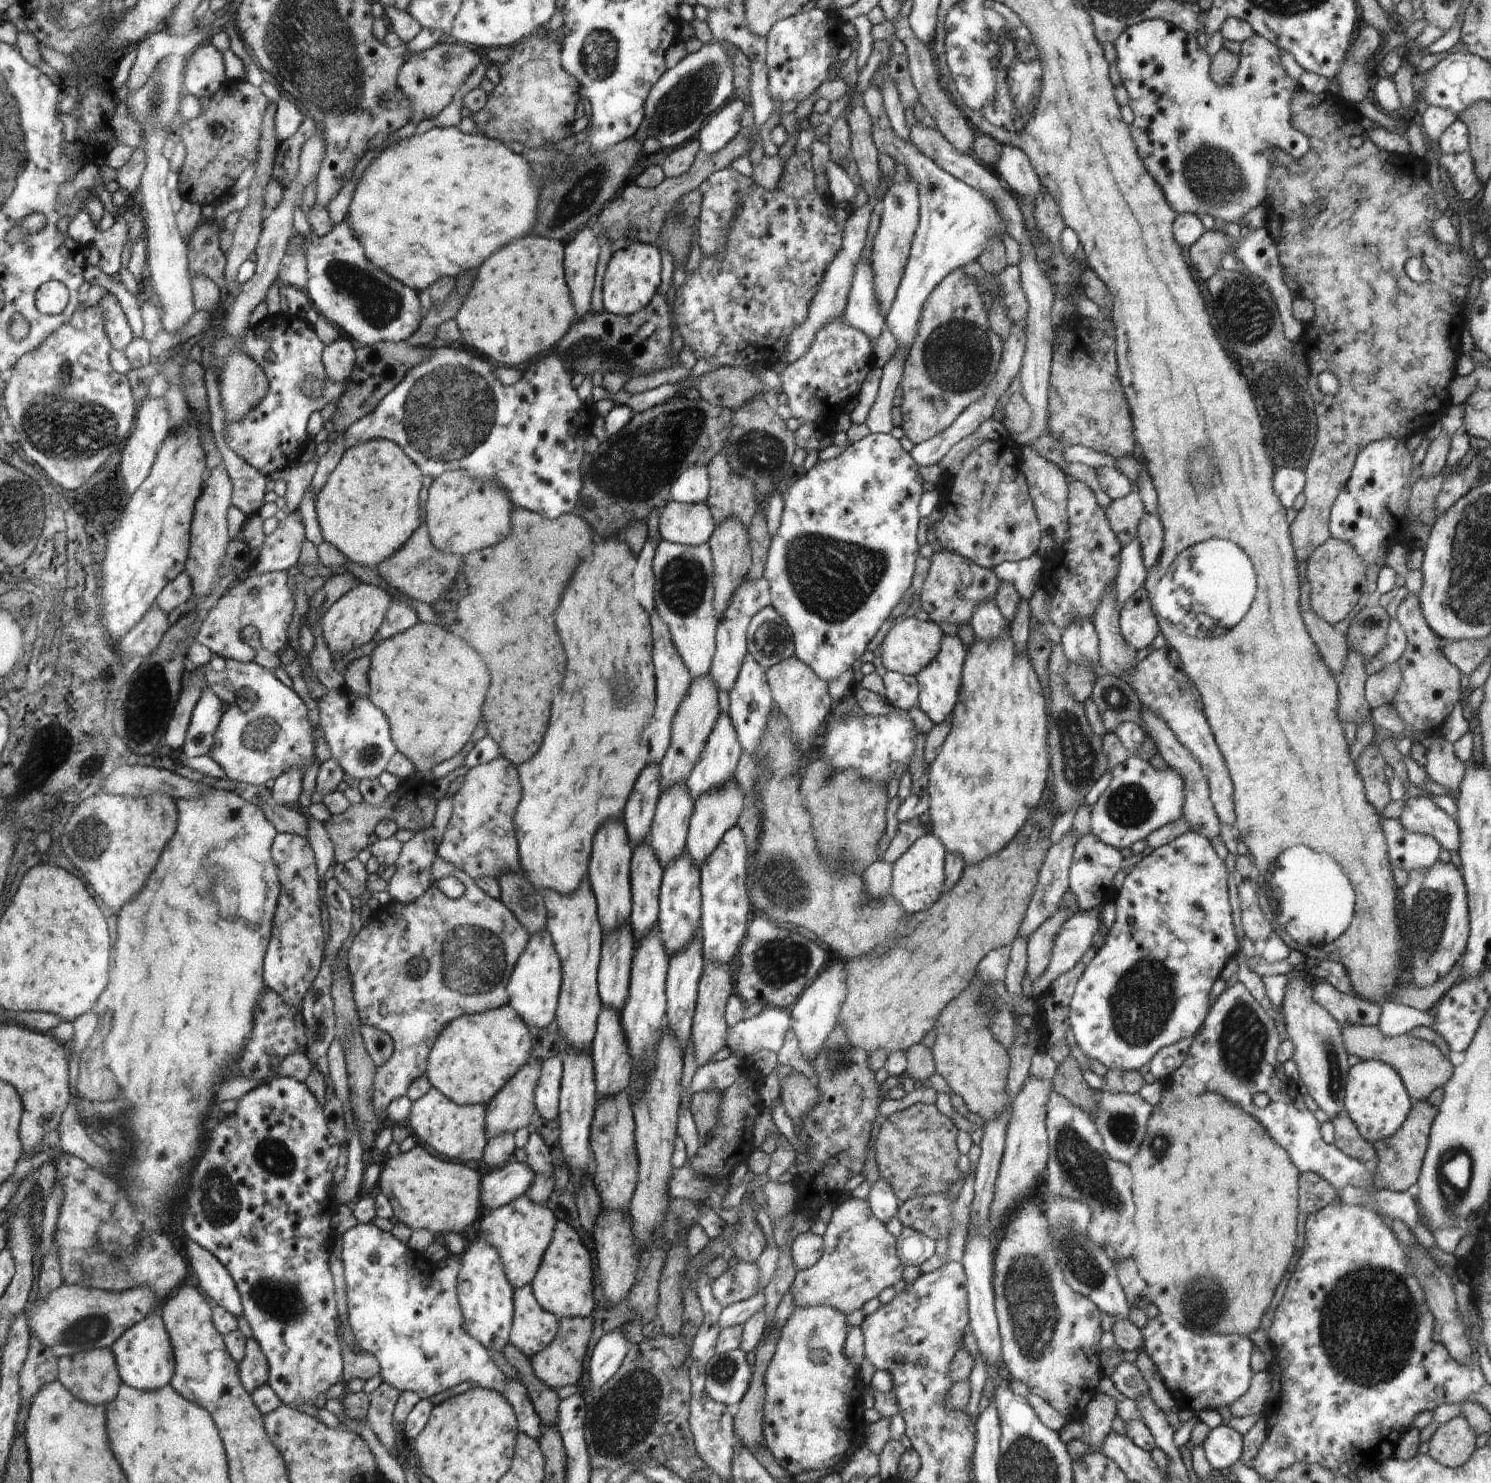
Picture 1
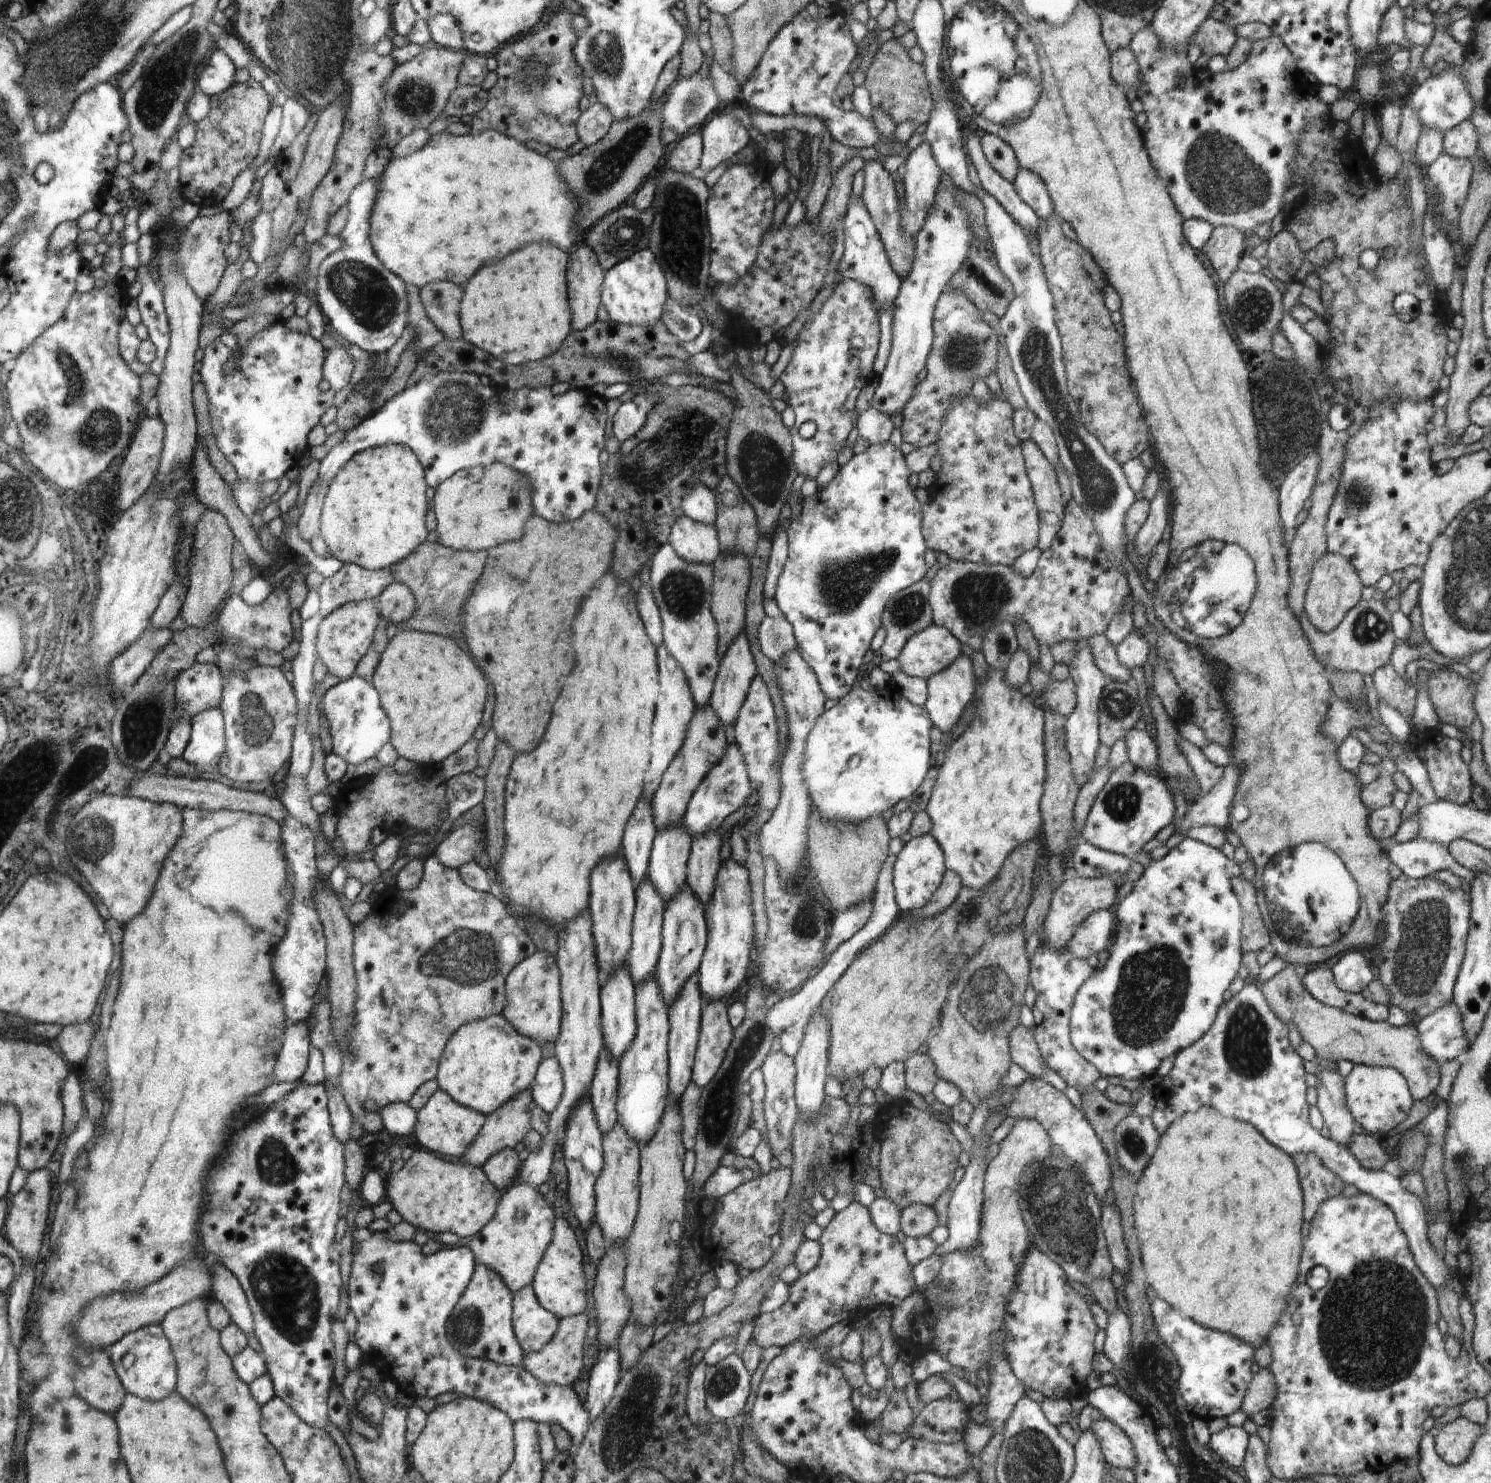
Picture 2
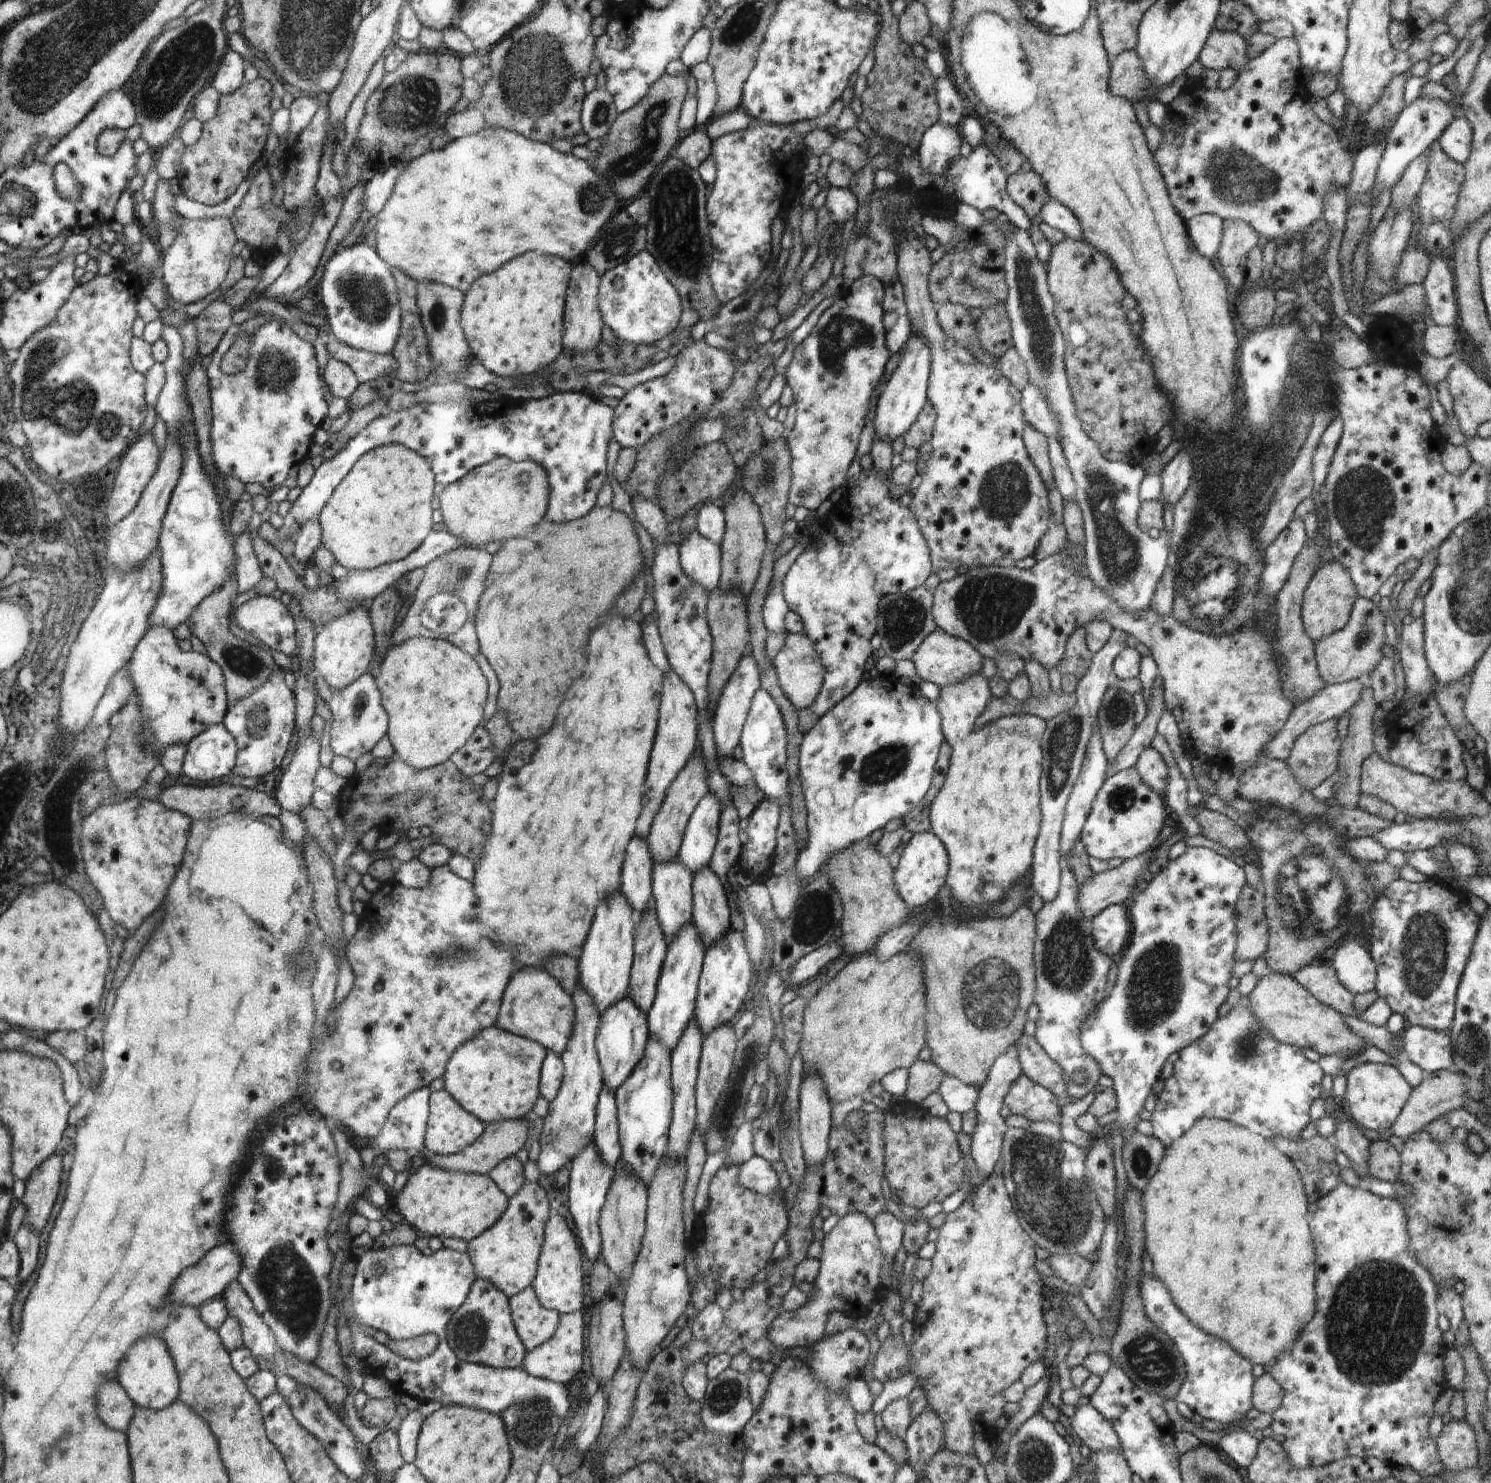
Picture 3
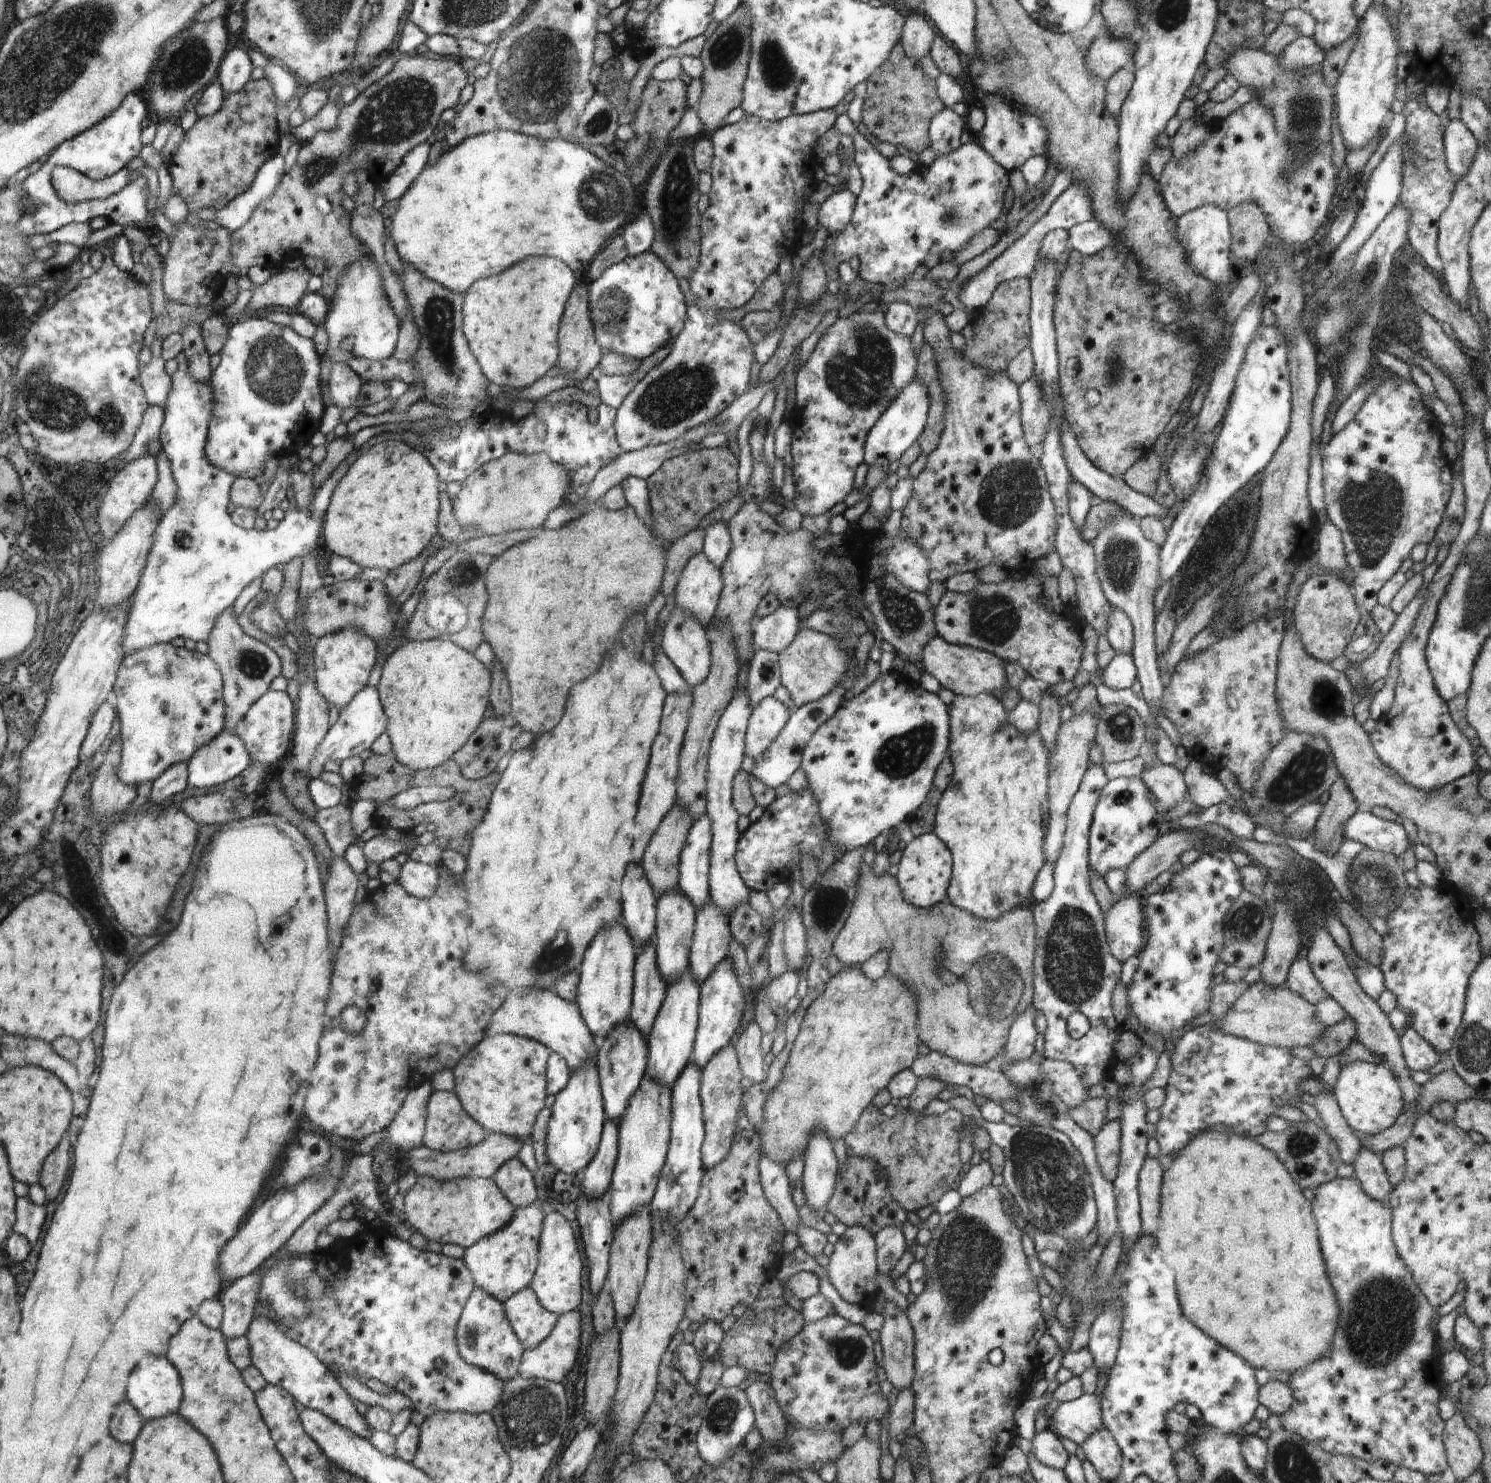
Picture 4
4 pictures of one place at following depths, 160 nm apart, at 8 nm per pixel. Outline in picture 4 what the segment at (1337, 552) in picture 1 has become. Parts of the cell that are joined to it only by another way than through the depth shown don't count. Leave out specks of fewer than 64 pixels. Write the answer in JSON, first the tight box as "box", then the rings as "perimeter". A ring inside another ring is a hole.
{"box":[1291,573,1361,663],"perimeter":[[[1324,573],[1306,579],[1297,594],[1291,616],[1294,618],[1295,629],[1300,633],[1306,652],[1331,663],[1344,654],[1361,614],[1350,585],[1336,575]]]}

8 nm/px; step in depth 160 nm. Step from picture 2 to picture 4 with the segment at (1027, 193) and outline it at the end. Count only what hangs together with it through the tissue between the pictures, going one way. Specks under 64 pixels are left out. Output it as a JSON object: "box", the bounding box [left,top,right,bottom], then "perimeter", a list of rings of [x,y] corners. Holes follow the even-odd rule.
{"box":[1067,219,1118,256],"perimeter":[[[1096,219],[1075,224],[1067,230],[1067,233],[1069,247],[1084,256],[1095,255],[1105,246],[1118,243],[1105,225],[1100,224]]]}

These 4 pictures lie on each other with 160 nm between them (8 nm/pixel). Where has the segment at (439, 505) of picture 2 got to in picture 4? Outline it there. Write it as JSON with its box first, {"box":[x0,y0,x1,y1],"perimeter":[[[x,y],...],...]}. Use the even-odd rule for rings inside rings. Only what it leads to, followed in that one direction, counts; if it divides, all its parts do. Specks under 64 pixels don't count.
{"box":[451,451,570,535],"perimeter":[[[510,451],[480,467],[461,486],[451,499],[454,518],[461,528],[472,524],[480,528],[481,535],[490,535],[540,528],[547,516],[564,504],[570,488],[570,476],[567,469],[546,454],[523,455]]]}

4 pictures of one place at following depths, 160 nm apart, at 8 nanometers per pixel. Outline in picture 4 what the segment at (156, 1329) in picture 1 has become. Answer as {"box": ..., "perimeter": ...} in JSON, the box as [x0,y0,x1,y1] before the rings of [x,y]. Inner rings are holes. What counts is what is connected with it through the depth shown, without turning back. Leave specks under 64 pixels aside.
{"box":[128,1355,185,1421],"perimeter":[[[168,1355],[148,1356],[142,1360],[140,1368],[136,1368],[136,1372],[132,1374],[128,1396],[147,1421],[176,1414],[180,1412],[185,1399],[183,1376]]]}

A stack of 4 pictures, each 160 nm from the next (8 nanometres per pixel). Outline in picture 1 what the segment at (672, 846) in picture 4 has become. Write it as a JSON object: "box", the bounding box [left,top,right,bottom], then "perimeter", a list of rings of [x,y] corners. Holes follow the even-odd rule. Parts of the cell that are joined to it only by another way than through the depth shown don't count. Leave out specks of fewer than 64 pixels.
{"box":[659,671,720,792],"perimeter":[[[710,671],[704,678],[700,676],[700,678],[692,680],[690,690],[686,692],[686,698],[682,700],[682,706],[678,708],[676,718],[672,720],[670,746],[668,746],[668,750],[659,764],[661,792],[668,790],[674,784],[687,784],[688,777],[694,770],[694,766],[696,766],[696,762],[706,746],[706,740],[708,740],[718,716],[720,716],[716,692],[718,692],[718,688],[716,688],[716,682],[714,682]]]}

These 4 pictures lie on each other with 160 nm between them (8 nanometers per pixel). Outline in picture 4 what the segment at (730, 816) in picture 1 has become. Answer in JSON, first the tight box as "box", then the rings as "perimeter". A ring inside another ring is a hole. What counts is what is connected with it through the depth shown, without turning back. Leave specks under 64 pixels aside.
{"box":[690,901,732,985],"perimeter":[[[708,901],[700,907],[690,952],[690,969],[700,985],[729,954],[730,940],[732,934],[726,913],[714,901]]]}

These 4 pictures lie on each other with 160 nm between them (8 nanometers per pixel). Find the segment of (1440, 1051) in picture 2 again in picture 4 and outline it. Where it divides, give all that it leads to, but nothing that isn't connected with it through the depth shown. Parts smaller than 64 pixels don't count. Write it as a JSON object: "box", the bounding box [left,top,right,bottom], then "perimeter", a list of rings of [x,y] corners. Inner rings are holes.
{"box":[1400,1026,1447,1071],"perimeter":[[[1409,1026],[1400,1036],[1405,1063],[1410,1070],[1427,1071],[1434,1064],[1447,1060],[1441,1052]]]}

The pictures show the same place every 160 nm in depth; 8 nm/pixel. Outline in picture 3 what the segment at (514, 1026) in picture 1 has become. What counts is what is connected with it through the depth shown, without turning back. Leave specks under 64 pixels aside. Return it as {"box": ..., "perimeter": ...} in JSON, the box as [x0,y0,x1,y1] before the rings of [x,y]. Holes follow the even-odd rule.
{"box":[444,1025,546,1124],"perimeter":[[[496,1025],[478,1031],[476,1036],[451,1056],[444,1079],[444,1090],[486,1124],[529,1117],[540,1096],[542,1062],[546,1050],[536,1040],[521,1037]]]}

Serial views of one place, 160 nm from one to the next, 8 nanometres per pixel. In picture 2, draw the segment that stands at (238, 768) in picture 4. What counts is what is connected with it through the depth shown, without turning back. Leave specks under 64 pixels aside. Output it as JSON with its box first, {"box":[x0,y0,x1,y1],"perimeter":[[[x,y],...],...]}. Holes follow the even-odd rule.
{"box":[185,707,227,772],"perimeter":[[[212,707],[193,718],[191,743],[185,759],[197,764],[204,772],[218,770],[227,749],[225,712]]]}

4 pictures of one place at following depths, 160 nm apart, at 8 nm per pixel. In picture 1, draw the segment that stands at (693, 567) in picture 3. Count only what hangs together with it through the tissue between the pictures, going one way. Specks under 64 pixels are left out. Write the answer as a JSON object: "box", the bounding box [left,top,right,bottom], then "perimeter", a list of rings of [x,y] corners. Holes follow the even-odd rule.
{"box":[659,502,716,546],"perimeter":[[[668,502],[660,515],[659,533],[664,541],[686,546],[709,543],[716,524],[707,504]]]}

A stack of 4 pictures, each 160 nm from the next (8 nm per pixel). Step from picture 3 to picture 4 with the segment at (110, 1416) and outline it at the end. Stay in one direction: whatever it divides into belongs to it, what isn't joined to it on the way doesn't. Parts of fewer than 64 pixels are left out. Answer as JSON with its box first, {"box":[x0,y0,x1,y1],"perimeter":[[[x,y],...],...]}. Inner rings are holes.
{"box":[112,1400,146,1445],"perimeter":[[[126,1400],[126,1404],[122,1404],[120,1410],[116,1410],[116,1416],[112,1418],[112,1434],[118,1440],[134,1445],[140,1433],[145,1430],[146,1423],[146,1417],[140,1412],[140,1409],[136,1408],[131,1400]]]}

